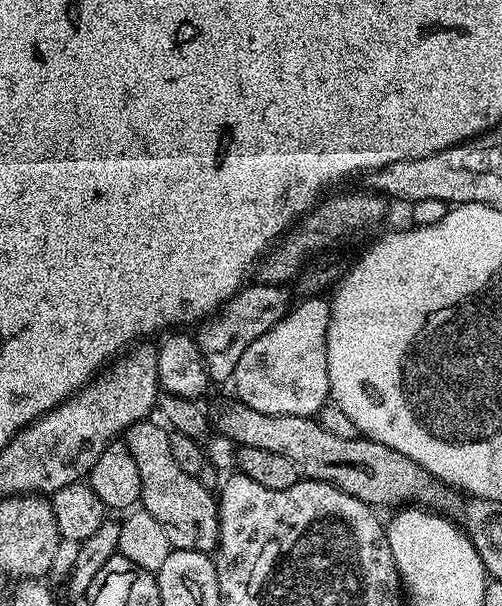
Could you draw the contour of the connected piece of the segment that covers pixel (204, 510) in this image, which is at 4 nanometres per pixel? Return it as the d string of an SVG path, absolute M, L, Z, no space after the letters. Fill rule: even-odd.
M151 419L140 420L130 426L122 437L122 443L130 450L134 462L138 462L138 474L142 478L139 503L143 511L162 522L162 530L166 530L166 538L170 538L173 548L215 553L220 542L220 509L217 497L208 492L192 472L188 473L176 461L176 456L172 453L173 437L169 429L159 428L152 423Z

